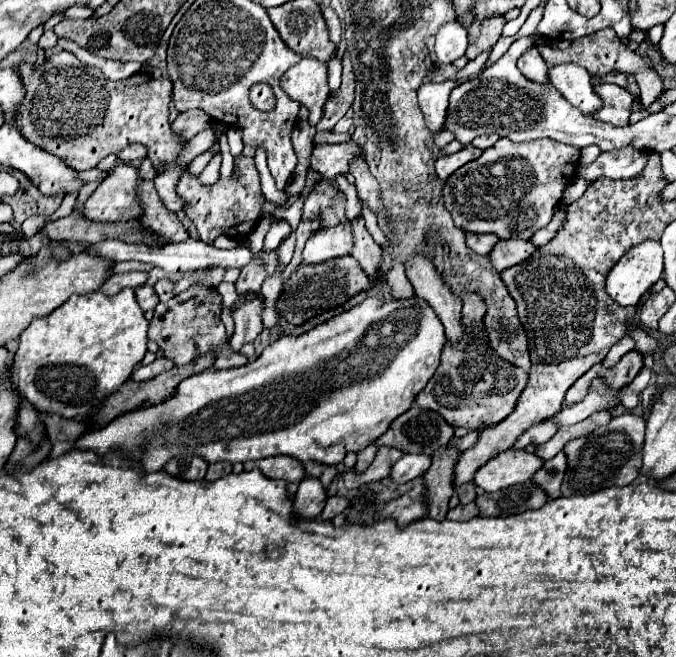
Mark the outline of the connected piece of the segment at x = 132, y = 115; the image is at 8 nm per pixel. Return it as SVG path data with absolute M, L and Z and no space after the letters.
M65 50L53 54L37 68L33 64L19 64L17 74L23 82L25 98L21 100L21 106L17 110L15 126L19 128L23 138L29 140L33 146L61 158L75 170L89 170L105 156L117 154L129 144L143 144L147 148L147 158L153 162L155 168L159 168L161 164L169 166L183 150L183 144L171 132L169 124L169 100L173 82L167 76L153 78L145 72L137 72L135 76L129 76L119 82L89 80L89 74L83 64L71 52Z

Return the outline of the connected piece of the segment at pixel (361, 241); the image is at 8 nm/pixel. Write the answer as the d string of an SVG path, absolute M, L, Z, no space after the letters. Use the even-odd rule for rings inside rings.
M363 218L353 220L351 226L353 226L353 240L355 240L355 248L353 248L351 256L361 264L361 268L369 276L369 280L373 284L377 284L379 268L381 268L381 262L383 262L381 246L375 244L375 240L369 236Z

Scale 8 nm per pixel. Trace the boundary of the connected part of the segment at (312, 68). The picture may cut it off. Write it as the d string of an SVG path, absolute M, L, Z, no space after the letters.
M301 58L299 64L291 66L279 80L281 88L285 90L285 94L293 100L297 100L301 106L305 106L309 110L309 124L315 126L321 118L323 118L323 106L329 98L329 86L327 86L327 66L325 64L317 64L317 60L309 60L309 58Z

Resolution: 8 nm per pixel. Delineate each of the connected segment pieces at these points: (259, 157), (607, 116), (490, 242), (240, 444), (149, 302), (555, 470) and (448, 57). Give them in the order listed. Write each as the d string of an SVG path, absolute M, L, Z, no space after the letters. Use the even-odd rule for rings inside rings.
M257 148L257 154L255 154L255 166L259 170L259 176L261 176L261 192L265 196L265 200L273 202L273 204L285 204L287 202L287 194L283 190L277 190L273 184L271 184L271 172L267 168L267 156L265 156L265 150L263 148Z
M595 84L593 92L603 100L603 108L593 114L595 120L601 120L613 126L625 126L629 122L633 96L625 88L617 84Z
M465 234L465 244L475 252L475 254L489 254L491 248L497 244L497 236L489 234Z
M413 296L407 300L383 302L365 298L355 308L319 324L301 336L281 336L269 344L263 354L233 370L209 368L183 380L177 394L157 406L145 406L137 412L115 418L105 428L83 434L77 448L93 450L105 456L109 450L125 454L131 462L143 464L145 472L157 472L177 452L189 450L207 462L261 460L277 454L293 456L301 462L317 460L321 464L339 464L347 452L359 452L387 432L389 424L407 412L415 396L425 388L437 370L445 332L441 320L429 304ZM287 378L297 380L287 388Z
M147 284L141 286L141 288L137 288L137 290L135 290L135 296L137 296L137 302L139 302L139 306L141 306L143 310L153 310L153 308L159 304L155 290L153 290L151 286L147 286Z
M559 452L553 460L545 462L535 474L533 480L537 480L537 484L541 484L541 488L545 488L545 492L549 492L549 498L557 498L561 496L559 486L565 474L565 454Z
M457 20L443 24L441 30L437 32L437 58L443 64L451 64L465 54L465 48L467 48L467 30L461 28Z

